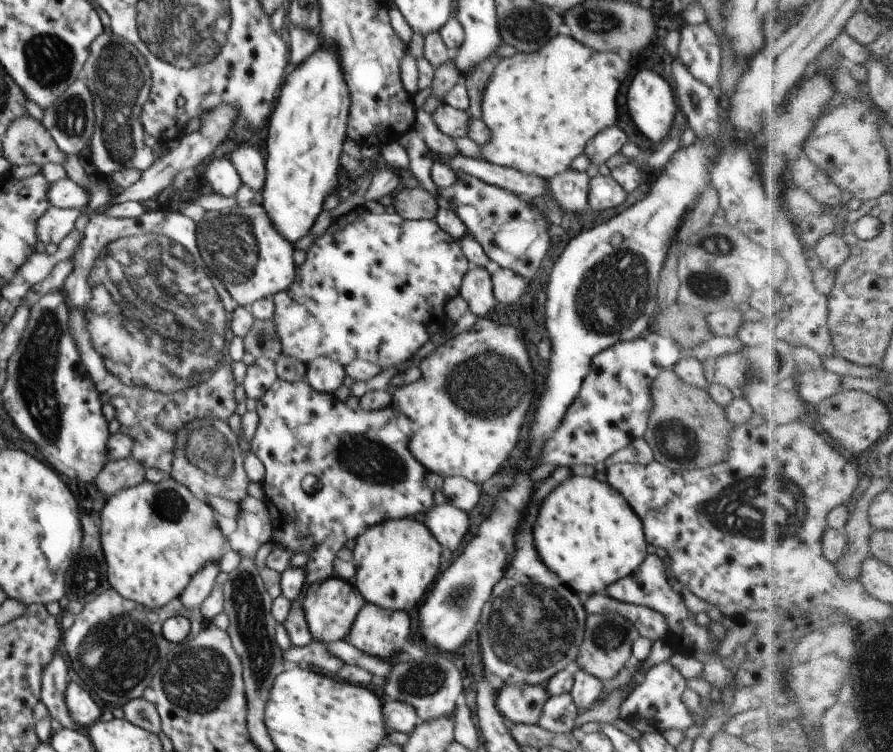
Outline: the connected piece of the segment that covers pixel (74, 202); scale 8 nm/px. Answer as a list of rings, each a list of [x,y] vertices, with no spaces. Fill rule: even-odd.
[[[68,176],[48,186],[46,198],[54,207],[84,209],[88,205],[88,192]]]

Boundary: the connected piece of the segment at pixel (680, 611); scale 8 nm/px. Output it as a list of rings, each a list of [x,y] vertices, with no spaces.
[[[647,553],[644,562],[632,574],[611,584],[606,593],[613,599],[623,603],[648,607],[657,613],[662,613],[668,623],[668,632],[672,632],[672,634],[676,634],[680,638],[678,642],[680,642],[682,650],[687,651],[689,655],[698,652],[698,650],[716,654],[715,650],[719,642],[714,637],[711,637],[711,632],[708,631],[707,626],[696,624],[694,621],[695,615],[690,612],[686,603],[684,603],[685,599],[682,594],[676,592],[668,583],[666,567],[664,559],[660,556]]]

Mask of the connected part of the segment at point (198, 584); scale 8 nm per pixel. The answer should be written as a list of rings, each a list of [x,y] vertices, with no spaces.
[[[218,563],[202,566],[202,568],[190,578],[190,583],[186,586],[186,590],[180,594],[179,600],[182,604],[184,604],[186,608],[199,608],[202,602],[210,596],[210,592],[212,592],[216,577],[219,573]]]

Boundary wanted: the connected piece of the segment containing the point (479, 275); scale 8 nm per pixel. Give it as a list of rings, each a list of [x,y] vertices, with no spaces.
[[[482,267],[467,271],[459,288],[459,295],[466,301],[470,312],[479,318],[488,316],[496,306],[491,275]]]

